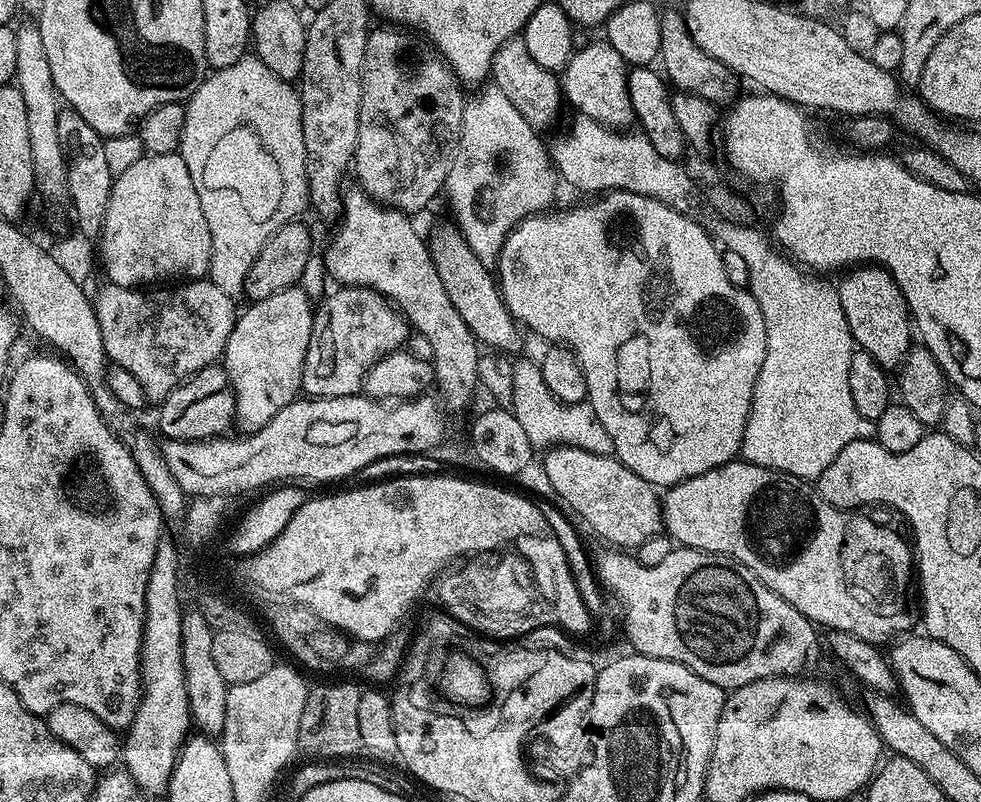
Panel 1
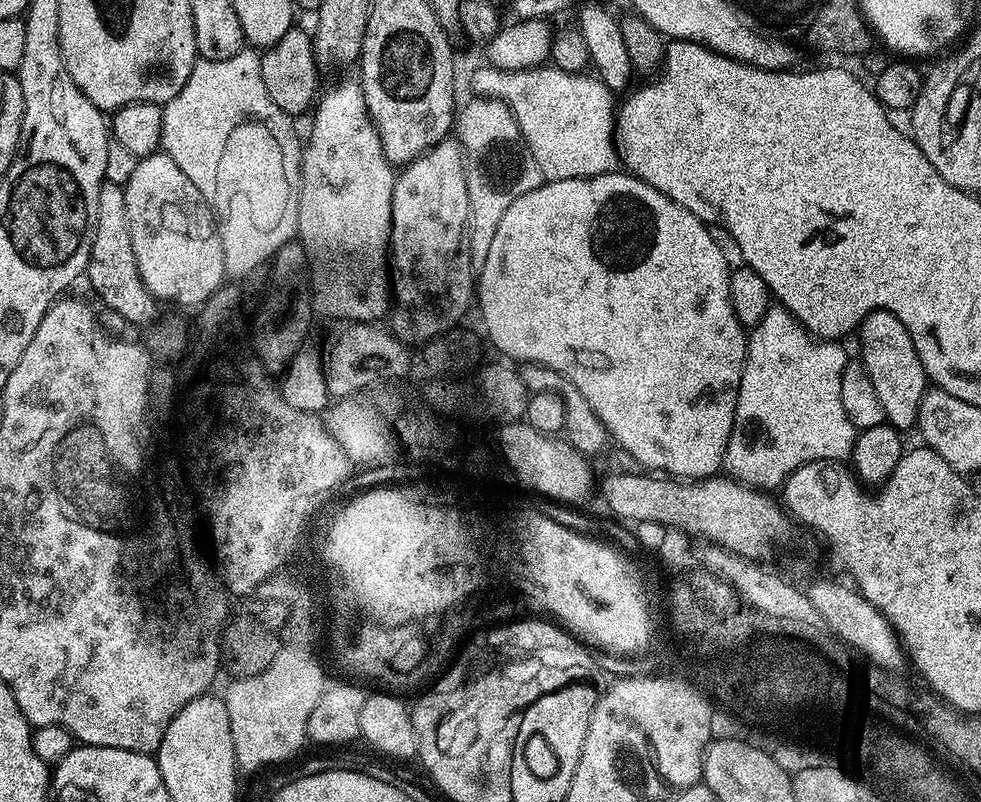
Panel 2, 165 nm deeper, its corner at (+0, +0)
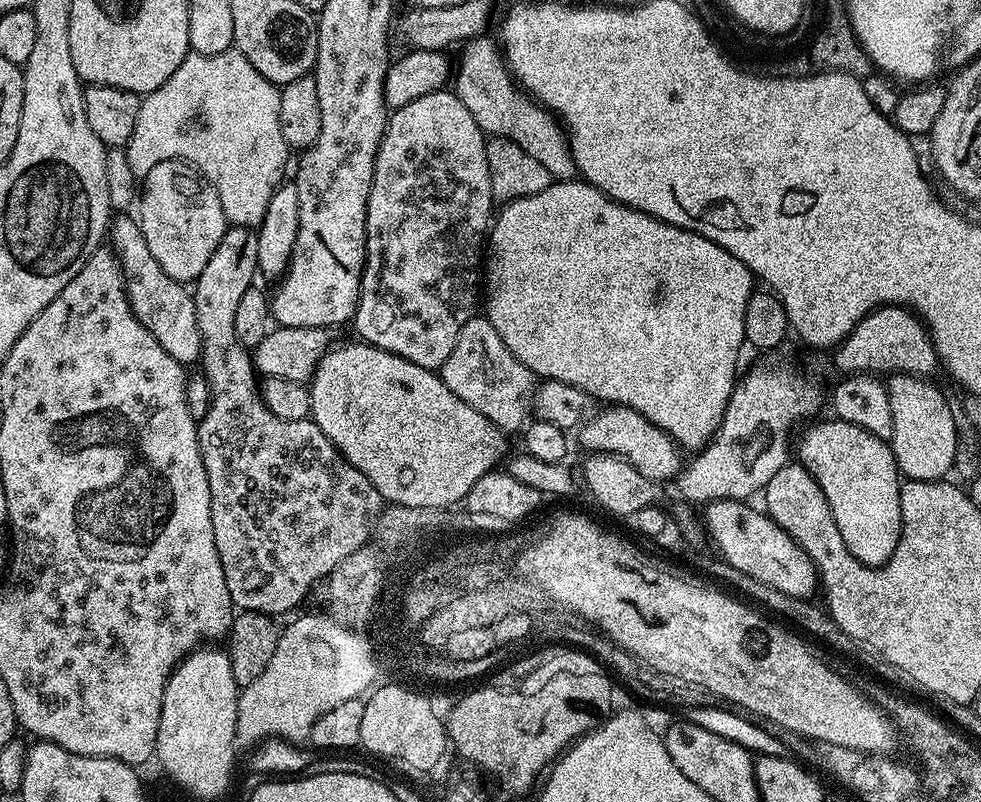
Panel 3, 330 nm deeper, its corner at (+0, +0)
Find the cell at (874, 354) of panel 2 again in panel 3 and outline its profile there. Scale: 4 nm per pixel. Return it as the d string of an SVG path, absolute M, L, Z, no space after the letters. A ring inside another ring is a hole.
M897 372L887 377L890 418L894 418L892 453L901 477L908 480L943 480L956 462L958 431L948 405L949 397L932 385L933 381Z

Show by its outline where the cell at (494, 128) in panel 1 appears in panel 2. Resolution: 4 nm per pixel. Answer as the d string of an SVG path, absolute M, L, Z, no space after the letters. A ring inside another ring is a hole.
M473 97L457 113L456 134L467 160L467 190L471 202L471 262L478 272L484 268L491 240L512 202L545 183L541 167L526 146L525 136L513 112L503 100Z

